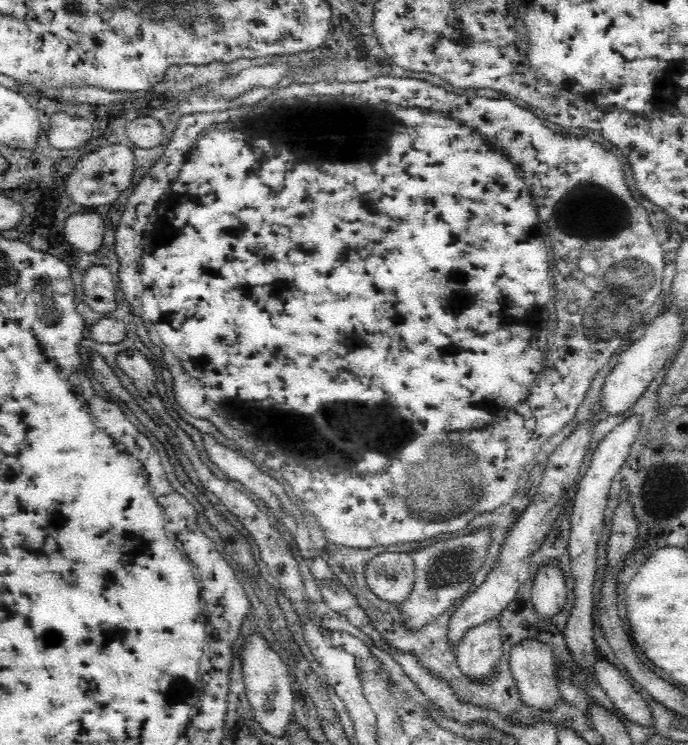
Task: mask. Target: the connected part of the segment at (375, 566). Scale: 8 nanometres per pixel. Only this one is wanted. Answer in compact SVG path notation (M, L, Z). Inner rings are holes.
M384 552L372 557L363 572L368 588L384 602L400 604L410 594L414 582L412 556L404 552Z

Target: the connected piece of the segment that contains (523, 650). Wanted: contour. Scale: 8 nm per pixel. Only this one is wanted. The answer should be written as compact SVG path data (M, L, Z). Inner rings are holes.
M522 640L512 648L509 656L509 667L515 680L519 699L532 710L548 712L556 708L556 702L561 698L557 687L556 668L551 648L537 640Z

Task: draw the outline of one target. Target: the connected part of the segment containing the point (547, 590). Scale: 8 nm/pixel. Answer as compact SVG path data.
M546 564L534 576L531 603L534 613L542 619L553 618L567 602L567 588L563 572L557 564Z

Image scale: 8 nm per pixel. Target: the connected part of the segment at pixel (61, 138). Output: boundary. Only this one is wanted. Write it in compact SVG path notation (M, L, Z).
M54 112L47 134L48 142L53 148L70 150L88 144L92 136L92 128L86 120L74 119L74 116L63 112Z

